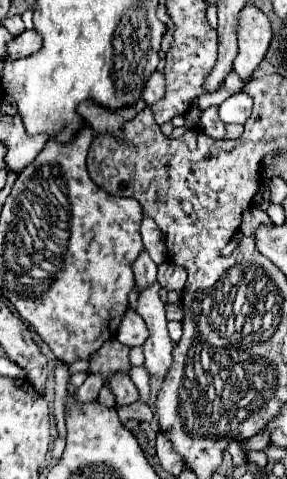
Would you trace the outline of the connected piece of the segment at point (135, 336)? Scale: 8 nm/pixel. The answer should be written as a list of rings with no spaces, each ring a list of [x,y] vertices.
[[[128,309],[122,319],[116,339],[128,347],[136,347],[136,345],[144,345],[146,337],[148,337],[148,329],[146,329],[144,319],[134,309]]]

